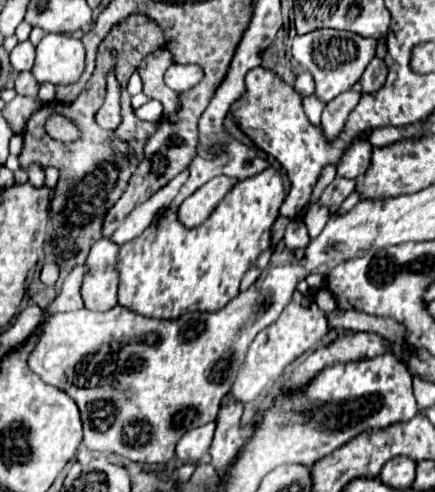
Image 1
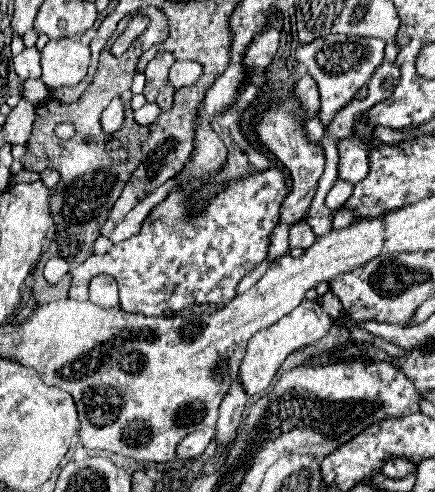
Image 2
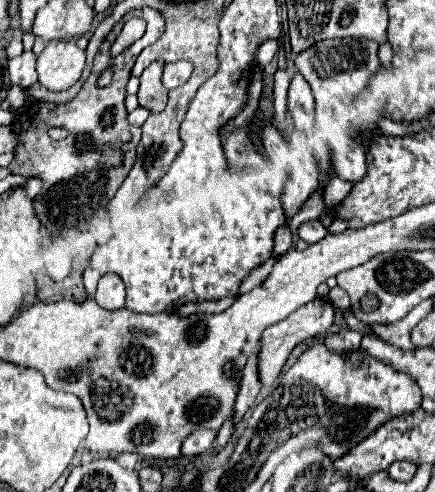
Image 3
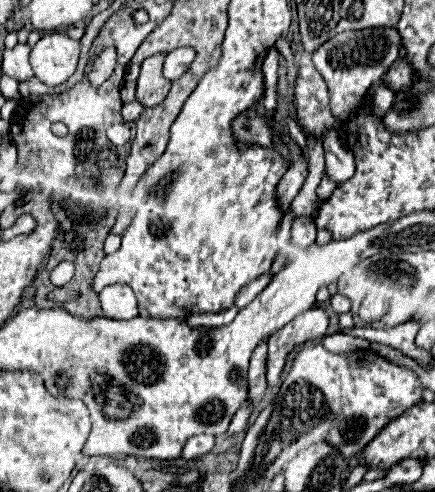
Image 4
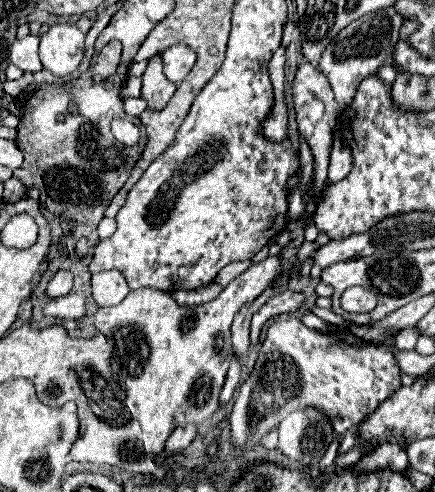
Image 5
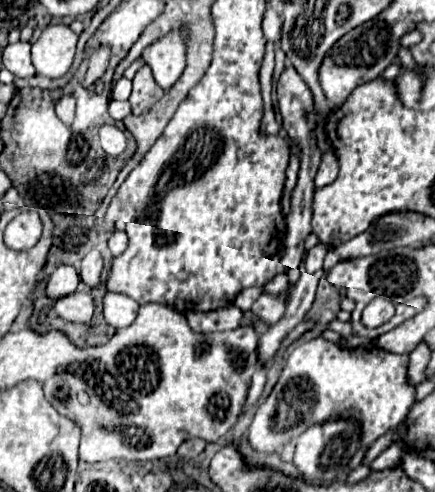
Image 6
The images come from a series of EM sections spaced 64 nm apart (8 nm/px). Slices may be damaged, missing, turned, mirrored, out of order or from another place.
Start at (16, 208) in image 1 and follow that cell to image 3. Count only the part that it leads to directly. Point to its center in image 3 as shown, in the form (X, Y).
(11, 217)

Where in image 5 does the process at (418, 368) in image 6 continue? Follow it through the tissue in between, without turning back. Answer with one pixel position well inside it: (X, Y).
(405, 341)

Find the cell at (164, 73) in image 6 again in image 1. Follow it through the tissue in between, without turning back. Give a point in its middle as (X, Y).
(181, 77)

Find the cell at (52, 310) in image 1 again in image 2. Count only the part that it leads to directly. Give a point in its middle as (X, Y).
(174, 263)

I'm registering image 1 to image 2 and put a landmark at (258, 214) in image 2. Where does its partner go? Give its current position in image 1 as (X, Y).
(257, 209)

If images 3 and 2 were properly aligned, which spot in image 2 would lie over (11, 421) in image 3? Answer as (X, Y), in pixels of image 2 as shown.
(4, 419)

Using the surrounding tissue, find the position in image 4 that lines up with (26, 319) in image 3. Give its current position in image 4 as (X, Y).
(23, 318)

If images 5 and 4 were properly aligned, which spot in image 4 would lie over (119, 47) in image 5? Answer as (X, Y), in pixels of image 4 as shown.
(114, 50)

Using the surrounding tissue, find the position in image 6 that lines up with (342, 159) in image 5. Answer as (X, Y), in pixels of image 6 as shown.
(332, 161)

